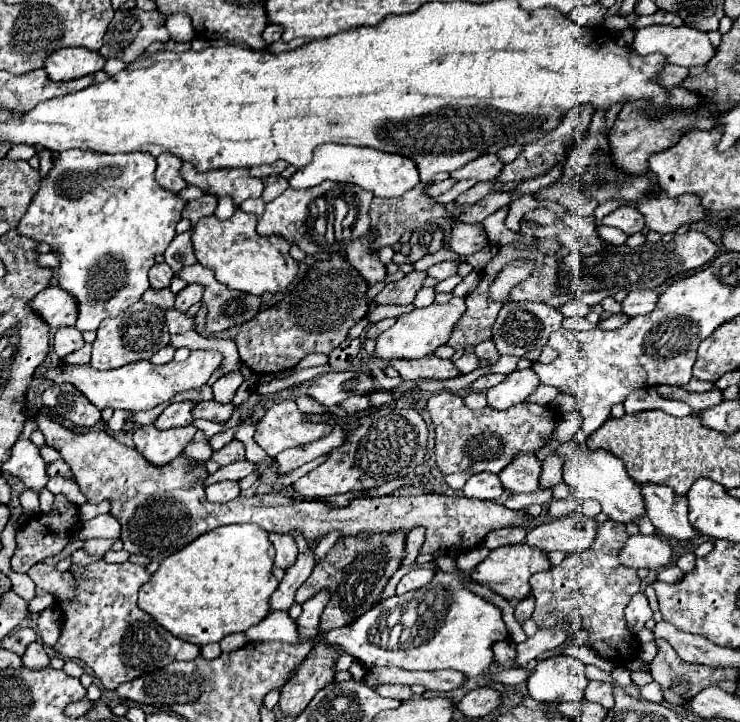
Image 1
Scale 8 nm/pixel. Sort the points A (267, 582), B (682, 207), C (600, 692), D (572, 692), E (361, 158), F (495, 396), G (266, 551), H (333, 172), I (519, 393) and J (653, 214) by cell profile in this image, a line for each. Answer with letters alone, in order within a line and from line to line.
A G
B J
C
D
E H
F I

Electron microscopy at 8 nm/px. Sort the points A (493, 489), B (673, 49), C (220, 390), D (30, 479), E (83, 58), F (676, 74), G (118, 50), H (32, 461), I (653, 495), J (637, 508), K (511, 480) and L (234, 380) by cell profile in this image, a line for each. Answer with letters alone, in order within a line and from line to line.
A
B
C L
D H
E
F
G
I
J
K

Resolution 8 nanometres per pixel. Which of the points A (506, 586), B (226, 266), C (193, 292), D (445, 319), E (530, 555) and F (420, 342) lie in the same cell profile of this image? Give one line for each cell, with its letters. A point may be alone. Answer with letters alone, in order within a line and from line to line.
A E
B
C
D F

